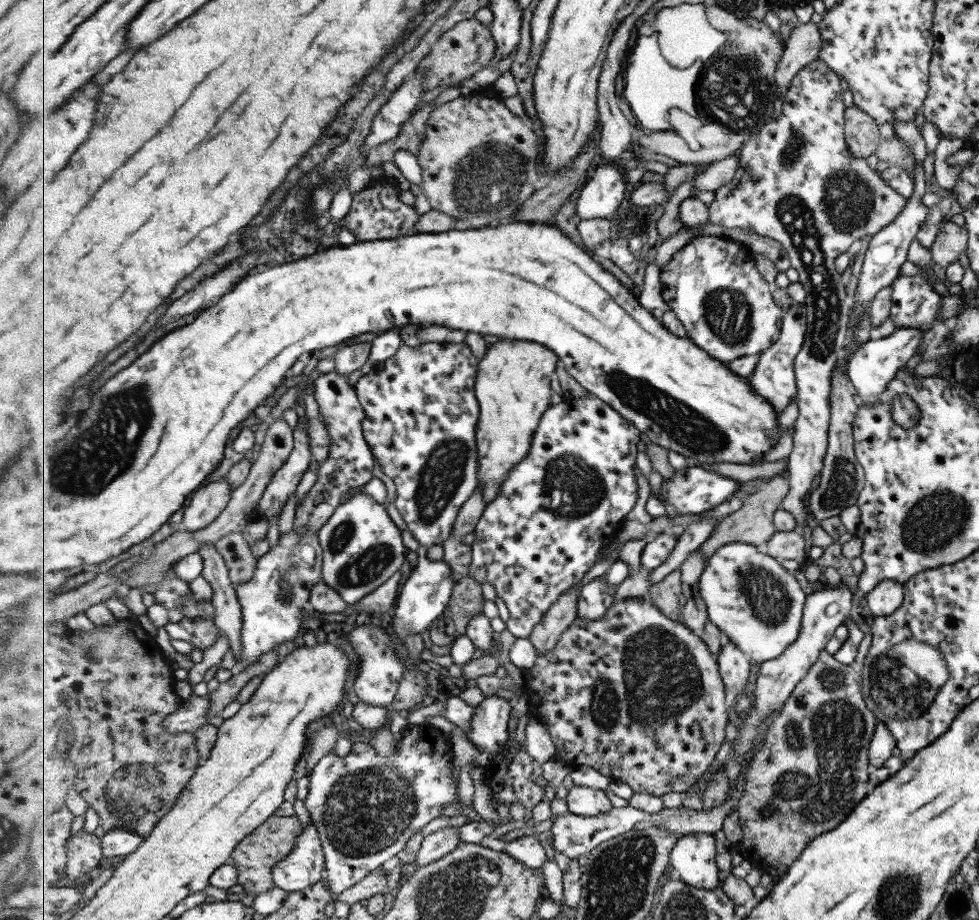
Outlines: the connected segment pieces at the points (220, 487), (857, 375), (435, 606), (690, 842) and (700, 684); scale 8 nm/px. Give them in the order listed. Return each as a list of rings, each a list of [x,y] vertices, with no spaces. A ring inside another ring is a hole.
[[[225,477],[198,489],[186,507],[183,529],[198,532],[216,523],[230,506],[233,491],[233,485]]]
[[[896,329],[891,336],[879,339],[871,338],[860,345],[860,348],[847,362],[847,375],[855,394],[861,398],[861,403],[868,406],[879,404],[881,395],[887,392],[889,382],[896,376],[896,372],[905,366],[909,358],[918,352],[920,343],[922,343],[922,338],[919,330]]]
[[[419,547],[416,551],[418,554],[418,562],[411,572],[410,578],[401,589],[401,594],[395,607],[394,625],[396,635],[400,640],[408,640],[408,636],[416,636],[416,634],[428,633],[432,625],[438,620],[448,606],[450,606],[452,597],[454,596],[456,578],[454,570],[450,566],[450,562],[446,560],[429,560],[426,557],[427,548]]]
[[[691,833],[674,848],[672,868],[680,873],[682,881],[696,888],[721,888],[718,853],[718,840],[714,834]]]
[[[649,596],[630,598],[630,600],[613,604],[608,614],[600,620],[582,620],[578,617],[576,622],[562,634],[558,646],[552,652],[539,656],[536,666],[526,672],[524,694],[530,696],[530,713],[548,723],[558,748],[558,758],[575,766],[592,766],[605,776],[630,785],[634,792],[662,798],[671,792],[690,791],[705,772],[710,770],[720,750],[724,748],[724,742],[728,736],[728,722],[732,721],[732,716],[728,714],[727,686],[725,677],[722,676],[719,657],[714,654],[709,644],[706,644],[701,634],[696,633],[689,626],[684,626],[684,622],[682,624],[674,622],[670,616],[666,616],[666,612],[658,608]]]

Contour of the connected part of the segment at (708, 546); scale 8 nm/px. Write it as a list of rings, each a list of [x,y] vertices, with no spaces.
[[[780,475],[773,477],[770,482],[763,487],[760,492],[753,494],[744,508],[725,518],[718,524],[715,532],[708,542],[702,545],[702,554],[706,556],[706,560],[710,560],[722,546],[726,544],[732,544],[736,542],[744,542],[748,544],[754,544],[759,547],[763,547],[770,541],[779,531],[778,526],[775,523],[776,512],[783,507],[785,498],[791,491],[791,477],[784,478]]]

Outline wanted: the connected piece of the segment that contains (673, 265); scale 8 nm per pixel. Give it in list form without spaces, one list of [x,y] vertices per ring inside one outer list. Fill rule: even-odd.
[[[703,233],[686,245],[661,274],[662,294],[675,314],[684,322],[692,339],[700,348],[725,363],[745,356],[762,354],[781,339],[786,310],[776,300],[776,291],[762,276],[752,248],[731,239]]]

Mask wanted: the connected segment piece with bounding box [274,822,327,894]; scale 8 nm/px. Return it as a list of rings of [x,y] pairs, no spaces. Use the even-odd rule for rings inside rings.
[[[313,822],[299,837],[297,850],[274,868],[277,887],[290,894],[318,885],[326,870],[325,845],[318,825]]]

